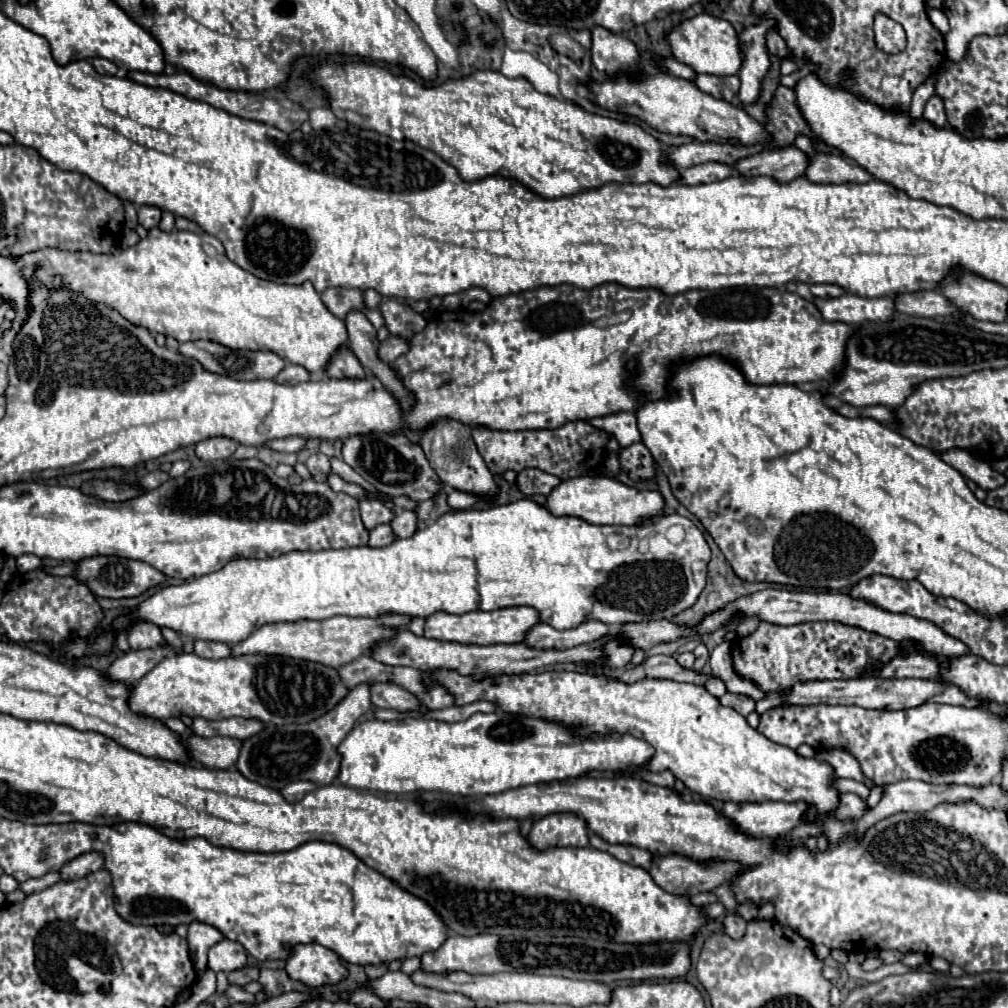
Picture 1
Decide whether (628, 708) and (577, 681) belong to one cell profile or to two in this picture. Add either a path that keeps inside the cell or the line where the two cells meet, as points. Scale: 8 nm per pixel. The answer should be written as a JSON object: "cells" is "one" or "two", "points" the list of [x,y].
{"cells":"one","points":[[593,685]]}

